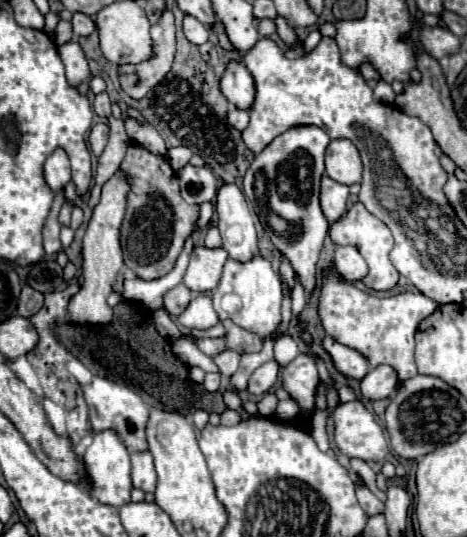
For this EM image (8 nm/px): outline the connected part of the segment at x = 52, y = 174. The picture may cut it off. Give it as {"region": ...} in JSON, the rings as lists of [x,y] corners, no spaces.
{"region":[[[55,150],[45,162],[45,182],[53,194],[59,194],[71,180],[71,168],[67,154],[63,150]]]}

